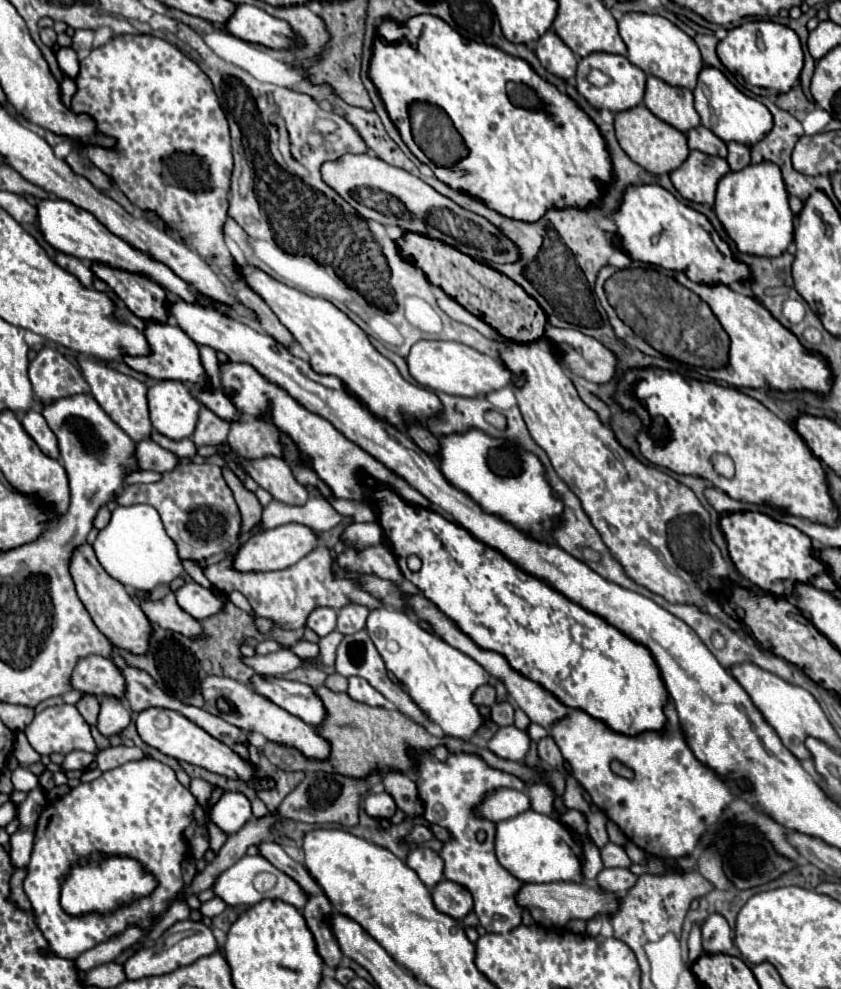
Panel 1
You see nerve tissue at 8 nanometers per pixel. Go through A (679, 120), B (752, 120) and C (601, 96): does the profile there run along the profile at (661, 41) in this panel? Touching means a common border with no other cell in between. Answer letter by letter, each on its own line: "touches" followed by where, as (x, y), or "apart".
A: touches (670, 84)
B: touches (697, 78)
C: touches (636, 66)

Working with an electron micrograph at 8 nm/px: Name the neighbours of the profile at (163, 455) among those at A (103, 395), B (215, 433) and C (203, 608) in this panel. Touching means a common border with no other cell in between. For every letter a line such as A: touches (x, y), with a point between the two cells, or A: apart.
A: touches (143, 440)
B: apart
C: apart

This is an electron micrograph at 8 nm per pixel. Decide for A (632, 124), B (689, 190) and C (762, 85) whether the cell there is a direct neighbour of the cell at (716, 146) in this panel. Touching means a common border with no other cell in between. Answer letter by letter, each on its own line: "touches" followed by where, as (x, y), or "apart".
A: touches (686, 142)
B: touches (707, 154)
C: apart

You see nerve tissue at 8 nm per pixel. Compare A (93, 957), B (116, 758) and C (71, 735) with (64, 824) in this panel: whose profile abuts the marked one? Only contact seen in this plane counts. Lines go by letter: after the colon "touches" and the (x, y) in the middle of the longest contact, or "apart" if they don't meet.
A: touches (111, 937)
B: touches (124, 763)
C: apart

